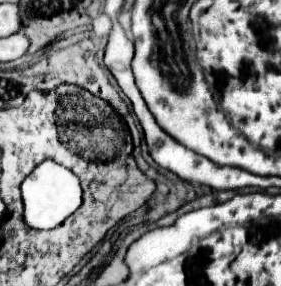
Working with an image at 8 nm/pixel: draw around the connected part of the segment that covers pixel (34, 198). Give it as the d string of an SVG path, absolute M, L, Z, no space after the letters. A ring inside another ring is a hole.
M49 159L35 167L35 171L23 181L21 191L23 191L23 203L25 203L25 223L33 229L53 229L61 225L69 215L73 215L79 209L81 197L83 197L83 191L75 173ZM47 207L55 207L59 213L55 211L55 215L47 215Z

